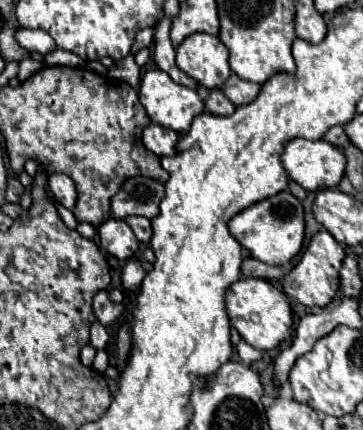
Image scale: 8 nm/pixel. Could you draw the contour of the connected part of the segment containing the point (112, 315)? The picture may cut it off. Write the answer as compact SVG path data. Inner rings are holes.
M106 291L96 293L94 297L94 315L102 325L110 325L118 319L118 315L122 313L122 305L116 305L108 299Z

